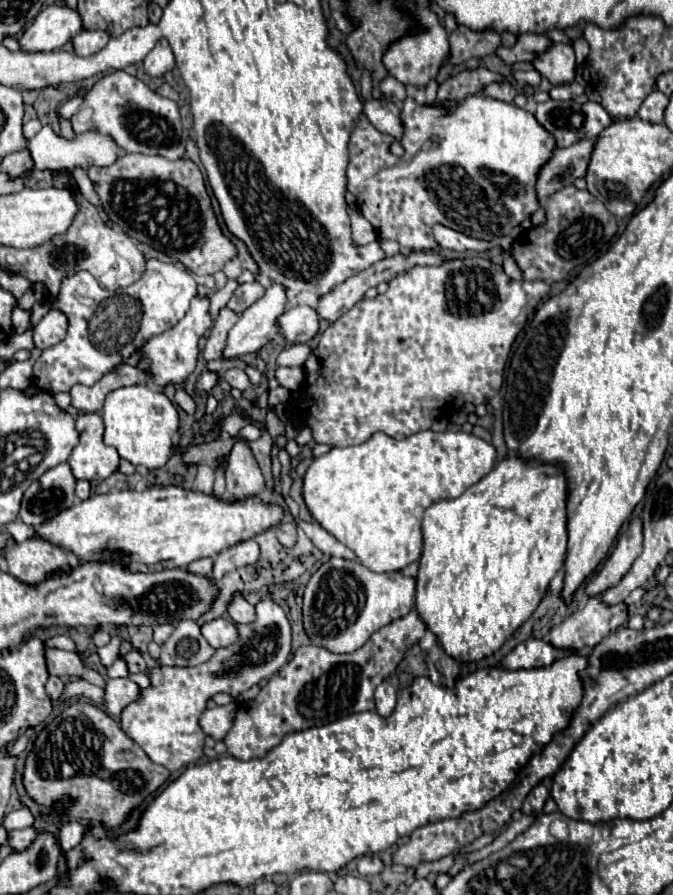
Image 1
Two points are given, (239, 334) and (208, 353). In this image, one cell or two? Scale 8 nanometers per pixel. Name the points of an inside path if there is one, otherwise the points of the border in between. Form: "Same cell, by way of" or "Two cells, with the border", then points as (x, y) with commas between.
Two cells, with the border (222, 358), (222, 351), (224, 350), (228, 333), (230, 332), (230, 329), (232, 329), (232, 327), (237, 323), (239, 316)

